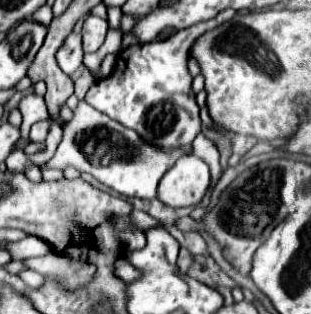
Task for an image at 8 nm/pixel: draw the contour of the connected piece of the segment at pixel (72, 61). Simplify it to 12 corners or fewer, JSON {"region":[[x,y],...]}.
{"region":[[70,33],[58,49],[56,63],[72,75],[82,65],[80,33]]}

